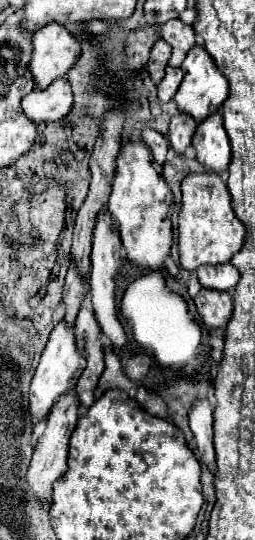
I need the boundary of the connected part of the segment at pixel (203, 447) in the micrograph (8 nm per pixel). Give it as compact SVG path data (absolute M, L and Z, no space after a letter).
M197 398L189 410L189 426L195 436L201 460L215 470L215 448L213 448L213 408L207 398Z

